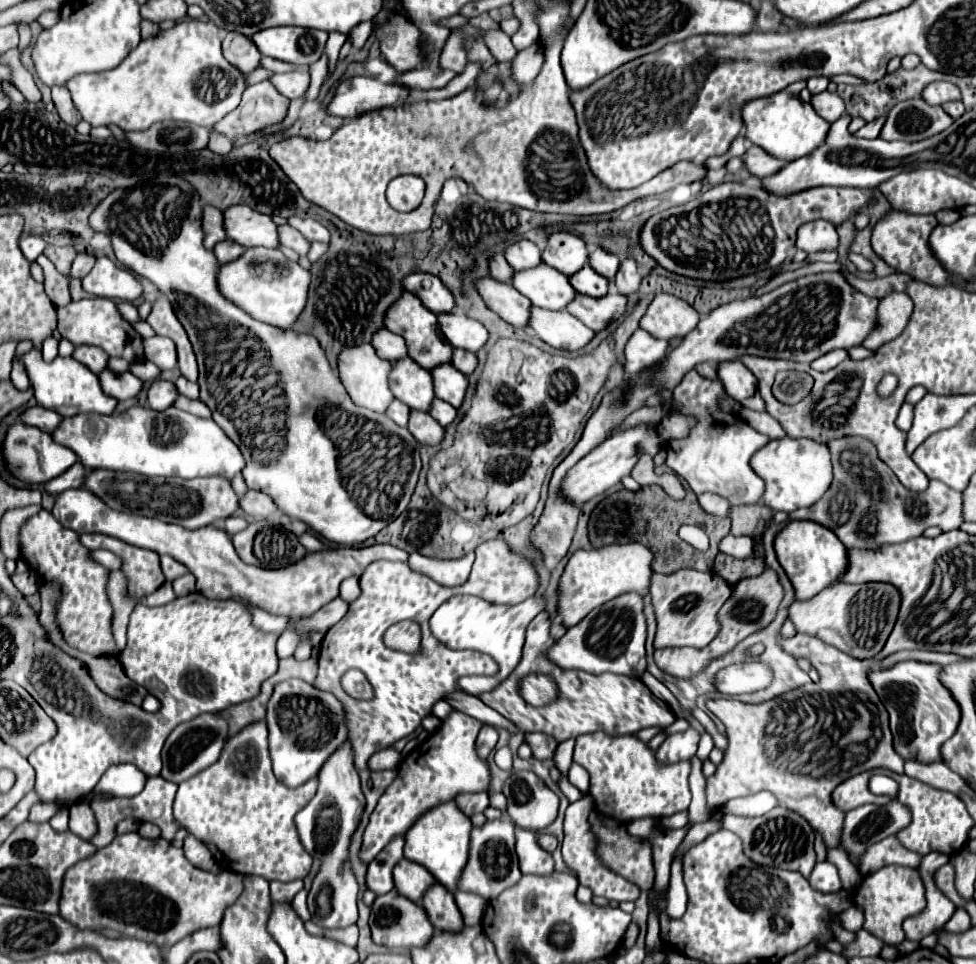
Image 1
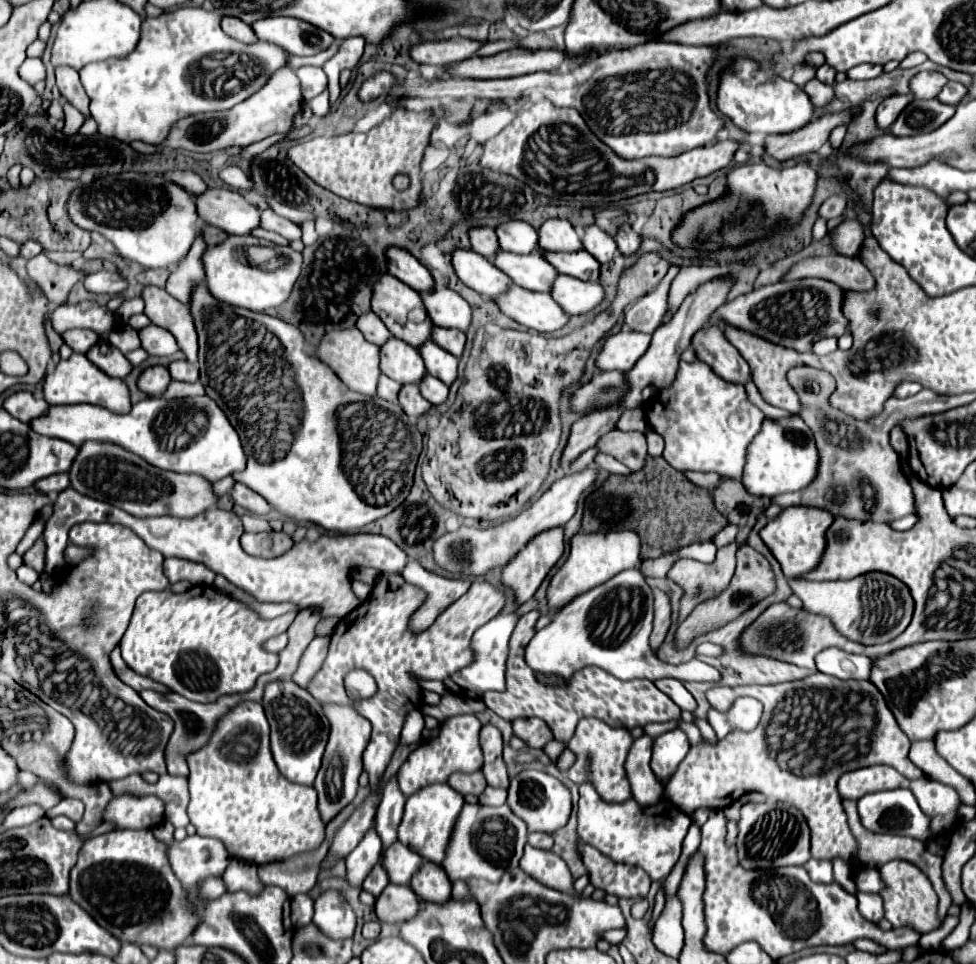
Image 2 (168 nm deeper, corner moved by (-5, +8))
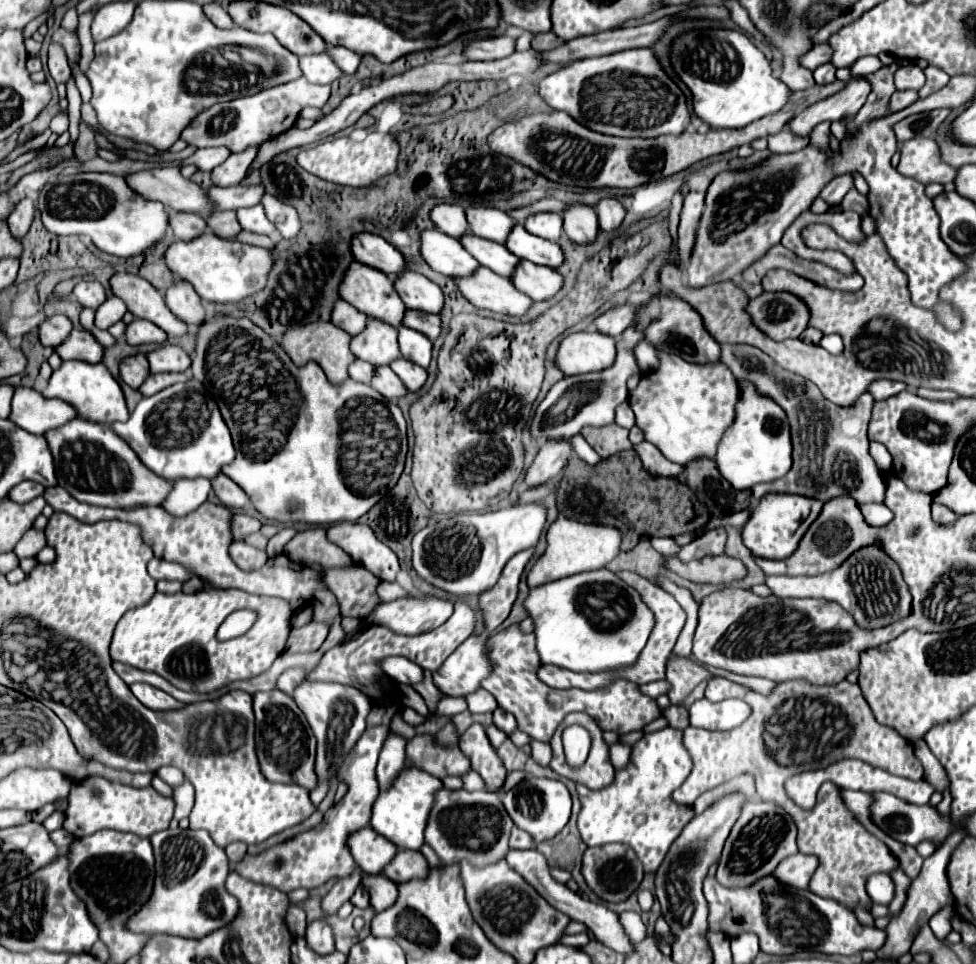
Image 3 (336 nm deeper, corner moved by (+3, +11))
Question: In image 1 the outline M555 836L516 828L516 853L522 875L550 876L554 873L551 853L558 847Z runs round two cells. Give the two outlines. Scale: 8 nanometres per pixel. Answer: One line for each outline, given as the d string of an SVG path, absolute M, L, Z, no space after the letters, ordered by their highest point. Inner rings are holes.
M516 828L516 853L522 875L550 876L554 873L553 857L539 846L536 832Z
M538 832L536 834L536 839L540 847L547 851L547 853L551 854L555 851L555 848L558 847L558 841L555 836L551 834L546 834L543 832Z

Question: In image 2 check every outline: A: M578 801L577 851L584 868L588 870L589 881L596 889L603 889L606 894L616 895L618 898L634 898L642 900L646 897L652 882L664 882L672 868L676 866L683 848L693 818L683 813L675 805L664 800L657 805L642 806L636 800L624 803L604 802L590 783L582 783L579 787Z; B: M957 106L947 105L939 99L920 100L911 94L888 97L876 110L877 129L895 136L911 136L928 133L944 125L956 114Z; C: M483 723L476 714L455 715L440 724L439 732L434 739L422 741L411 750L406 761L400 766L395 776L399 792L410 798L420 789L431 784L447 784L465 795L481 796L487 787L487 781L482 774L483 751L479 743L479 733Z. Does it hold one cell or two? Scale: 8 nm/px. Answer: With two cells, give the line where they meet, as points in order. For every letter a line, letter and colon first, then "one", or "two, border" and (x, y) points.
A: two, border (579, 839), (594, 846), (616, 862), (624, 862), (640, 867), (653, 881)
B: two, border (914, 97), (900, 111), (886, 131)
C: two, border (480, 771), (477, 770), (469, 773), (457, 771), (446, 781), (447, 783)

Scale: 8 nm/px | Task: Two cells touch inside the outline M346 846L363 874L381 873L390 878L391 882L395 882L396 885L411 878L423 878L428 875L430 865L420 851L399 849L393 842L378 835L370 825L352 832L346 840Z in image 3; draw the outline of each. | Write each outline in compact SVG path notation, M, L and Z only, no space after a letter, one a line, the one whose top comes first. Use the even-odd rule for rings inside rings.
M370 825L352 832L346 840L346 846L363 874L381 873L399 850L393 842L378 835Z
M399 849L383 867L381 874L390 878L391 882L400 884L411 878L423 878L428 875L430 865L420 851Z

